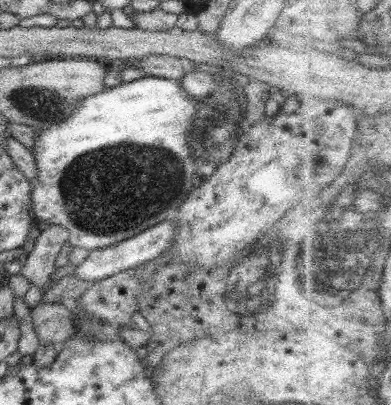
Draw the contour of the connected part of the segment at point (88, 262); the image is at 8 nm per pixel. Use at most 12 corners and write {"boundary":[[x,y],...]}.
{"boundary":[[173,219],[88,251],[74,269],[98,281],[135,269],[168,250]]}

